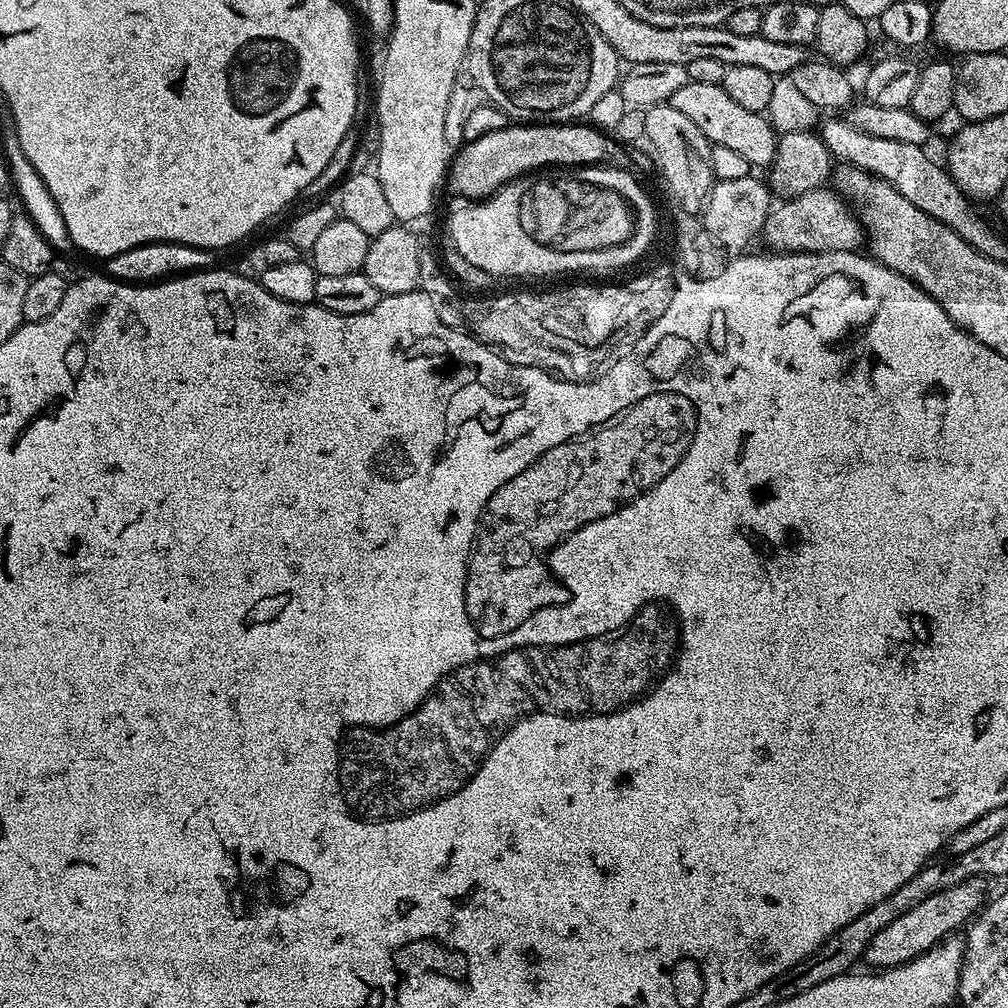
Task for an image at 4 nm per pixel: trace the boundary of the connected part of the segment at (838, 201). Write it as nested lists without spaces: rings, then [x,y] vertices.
[[[831,187],[811,188],[806,194],[781,199],[765,220],[762,241],[765,249],[781,252],[855,252],[866,244],[860,218],[847,200]]]

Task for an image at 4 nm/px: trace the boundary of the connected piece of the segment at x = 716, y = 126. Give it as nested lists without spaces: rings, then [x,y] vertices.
[[[689,80],[686,86],[681,86],[675,92],[670,101],[674,110],[679,110],[685,118],[690,118],[702,134],[706,134],[708,143],[713,146],[726,146],[729,150],[735,150],[742,154],[750,166],[756,164],[760,168],[767,169],[771,165],[774,154],[776,153],[776,142],[778,133],[769,122],[767,115],[755,112],[754,110],[745,110],[720,84],[709,86],[703,82],[694,82]]]

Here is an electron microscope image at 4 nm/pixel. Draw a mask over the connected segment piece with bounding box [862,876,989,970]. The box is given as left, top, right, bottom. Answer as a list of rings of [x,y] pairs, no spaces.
[[[975,876],[958,886],[950,886],[938,894],[930,894],[930,898],[926,898],[926,902],[918,902],[918,906],[914,906],[910,914],[902,914],[902,918],[894,918],[894,922],[890,922],[886,930],[878,930],[878,935],[864,951],[863,963],[868,963],[872,970],[900,968],[922,953],[929,952],[940,941],[949,939],[955,933],[952,932],[955,928],[963,929],[979,913],[986,903],[984,891],[988,884],[985,877]]]

